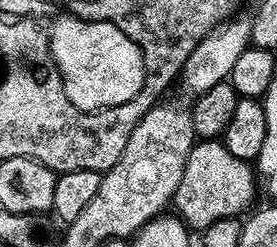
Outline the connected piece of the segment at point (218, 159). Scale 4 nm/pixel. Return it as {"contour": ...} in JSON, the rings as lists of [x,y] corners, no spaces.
{"contour":[[[200,141],[195,144],[186,161],[174,207],[189,228],[203,229],[214,225],[214,221],[243,216],[253,206],[251,203],[256,195],[256,187],[258,191],[258,175],[249,160],[234,157],[223,142]]]}

